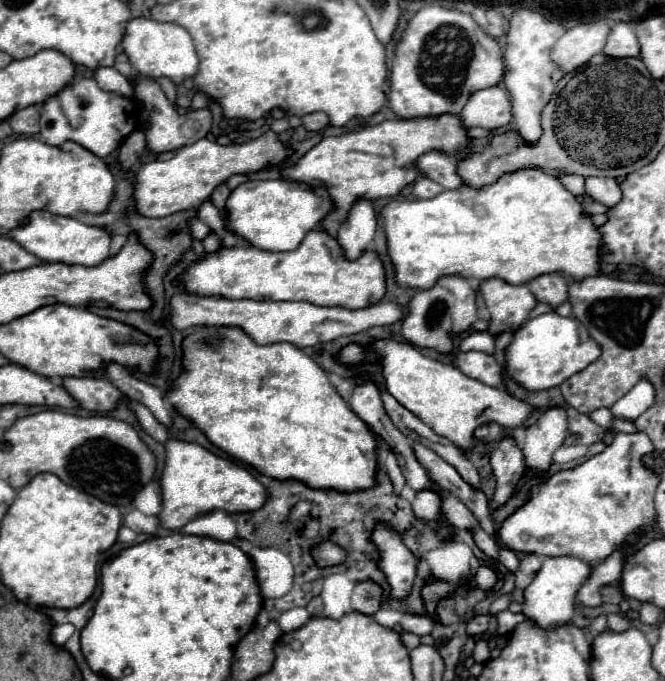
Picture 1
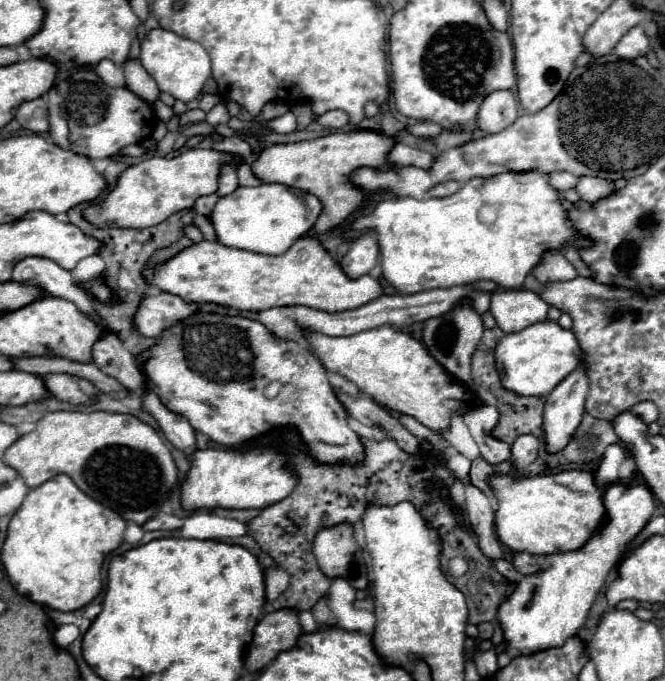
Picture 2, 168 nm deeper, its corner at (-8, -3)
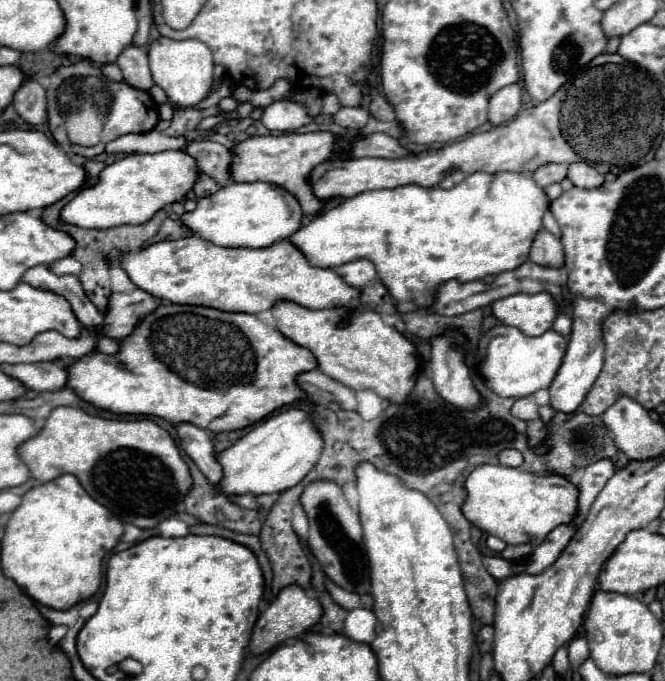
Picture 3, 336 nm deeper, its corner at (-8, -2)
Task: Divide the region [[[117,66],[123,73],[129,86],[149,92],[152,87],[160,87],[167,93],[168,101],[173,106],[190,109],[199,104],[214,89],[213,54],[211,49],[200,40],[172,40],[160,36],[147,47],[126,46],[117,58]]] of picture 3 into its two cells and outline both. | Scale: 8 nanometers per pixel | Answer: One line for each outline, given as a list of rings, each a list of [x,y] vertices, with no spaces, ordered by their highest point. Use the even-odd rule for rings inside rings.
[[[160,36],[148,44],[147,57],[154,85],[167,93],[168,101],[173,106],[190,109],[204,100],[215,87],[213,54],[200,40],[172,40]]]
[[[126,46],[117,58],[116,64],[129,86],[145,92],[149,92],[155,86],[148,63],[147,47]]]

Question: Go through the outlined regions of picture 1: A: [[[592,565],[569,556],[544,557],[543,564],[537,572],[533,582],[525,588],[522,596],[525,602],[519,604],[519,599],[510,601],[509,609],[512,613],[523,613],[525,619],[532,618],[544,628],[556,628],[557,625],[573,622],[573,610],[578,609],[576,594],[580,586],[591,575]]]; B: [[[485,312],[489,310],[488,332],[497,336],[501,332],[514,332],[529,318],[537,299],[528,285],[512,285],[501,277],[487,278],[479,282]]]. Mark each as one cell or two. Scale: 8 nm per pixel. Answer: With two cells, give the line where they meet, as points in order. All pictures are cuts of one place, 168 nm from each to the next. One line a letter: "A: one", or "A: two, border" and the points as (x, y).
A: one
B: one

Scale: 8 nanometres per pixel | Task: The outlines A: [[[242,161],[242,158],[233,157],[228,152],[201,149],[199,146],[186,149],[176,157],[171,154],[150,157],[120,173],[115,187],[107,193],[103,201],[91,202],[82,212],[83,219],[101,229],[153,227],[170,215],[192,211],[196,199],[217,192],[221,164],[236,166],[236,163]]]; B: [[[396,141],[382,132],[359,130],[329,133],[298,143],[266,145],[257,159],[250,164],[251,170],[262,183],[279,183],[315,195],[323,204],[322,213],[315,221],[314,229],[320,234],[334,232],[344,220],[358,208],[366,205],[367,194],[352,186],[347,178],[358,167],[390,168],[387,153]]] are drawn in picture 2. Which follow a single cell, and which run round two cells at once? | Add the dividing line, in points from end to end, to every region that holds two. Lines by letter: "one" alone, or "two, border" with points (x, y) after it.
A: one
B: one

